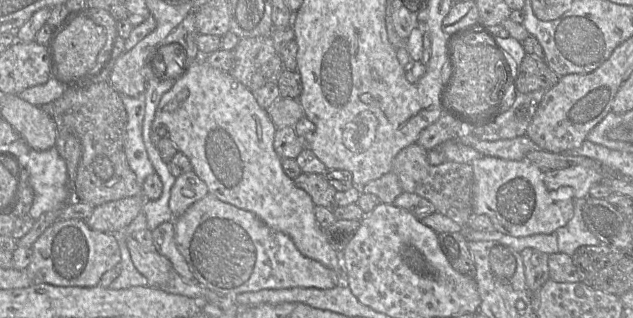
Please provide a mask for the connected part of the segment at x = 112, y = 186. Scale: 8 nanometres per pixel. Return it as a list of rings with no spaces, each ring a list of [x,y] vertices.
[[[108,81],[95,82],[78,90],[65,90],[60,98],[40,107],[46,109],[54,120],[57,133],[72,132],[81,142],[82,153],[73,184],[73,197],[75,199],[92,206],[98,206],[127,197],[143,196],[142,184],[137,182],[135,174],[127,163],[124,152],[127,113],[120,94]]]

